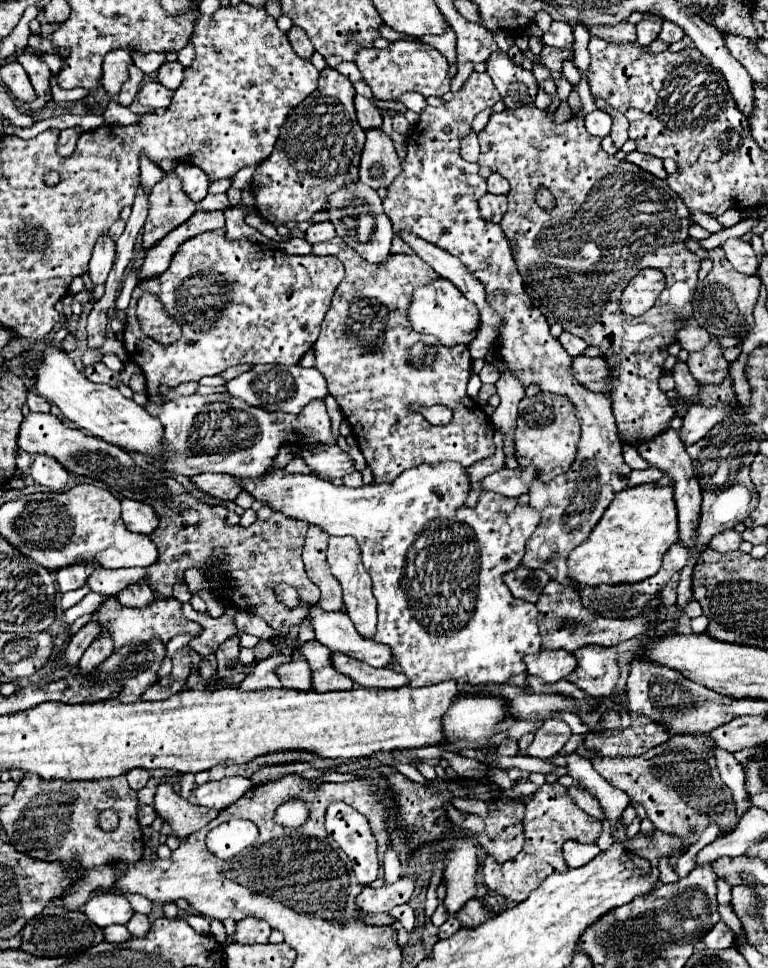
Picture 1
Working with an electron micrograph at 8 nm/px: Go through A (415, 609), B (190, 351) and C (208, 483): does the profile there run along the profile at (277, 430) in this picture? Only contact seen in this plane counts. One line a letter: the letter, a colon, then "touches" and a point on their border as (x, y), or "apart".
A: touches (252, 476)
B: touches (156, 402)
C: touches (213, 472)

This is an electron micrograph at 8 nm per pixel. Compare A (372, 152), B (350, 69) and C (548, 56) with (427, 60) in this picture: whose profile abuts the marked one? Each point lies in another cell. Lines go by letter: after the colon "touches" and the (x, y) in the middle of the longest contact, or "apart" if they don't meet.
A: apart
B: touches (358, 69)
C: apart

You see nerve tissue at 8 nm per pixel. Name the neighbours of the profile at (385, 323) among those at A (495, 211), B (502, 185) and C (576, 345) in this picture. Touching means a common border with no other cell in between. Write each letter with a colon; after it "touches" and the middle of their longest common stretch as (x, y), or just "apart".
A: apart
B: apart
C: apart

